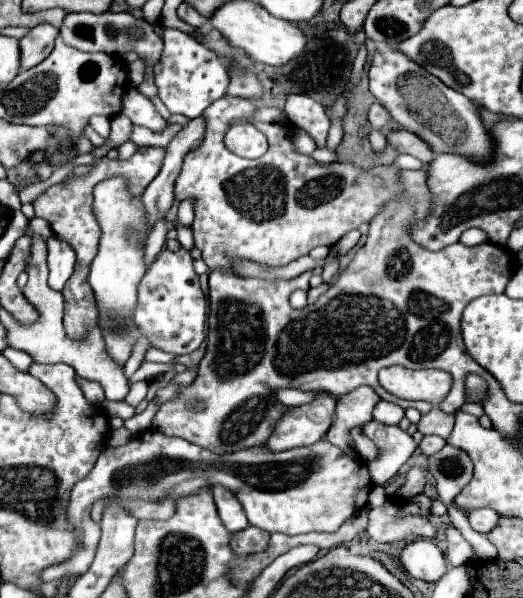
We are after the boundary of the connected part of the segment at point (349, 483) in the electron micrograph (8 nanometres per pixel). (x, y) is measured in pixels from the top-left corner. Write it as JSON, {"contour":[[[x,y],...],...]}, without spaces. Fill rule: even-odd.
{"contour":[[[145,430],[123,446],[105,446],[95,468],[75,484],[67,504],[67,522],[73,528],[75,552],[71,560],[45,568],[41,582],[57,582],[65,574],[85,574],[95,558],[99,544],[97,522],[91,520],[91,504],[111,494],[119,496],[123,506],[135,518],[169,518],[175,510],[175,500],[195,494],[203,486],[223,484],[243,504],[249,524],[267,532],[305,534],[305,532],[335,532],[359,508],[367,506],[367,496],[373,488],[367,462],[357,454],[345,454],[341,448],[319,440],[307,448],[285,452],[263,452],[263,448],[247,448],[233,454],[217,456],[197,444],[181,438],[165,436],[159,430]]]}

